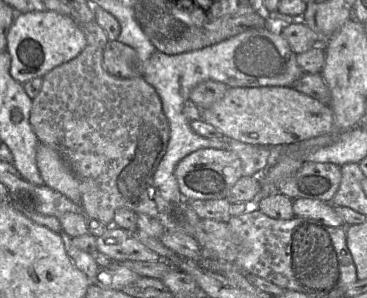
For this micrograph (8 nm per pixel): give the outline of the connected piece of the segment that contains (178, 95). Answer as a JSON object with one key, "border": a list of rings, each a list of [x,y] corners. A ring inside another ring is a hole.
{"border":[[[275,28],[250,29],[202,49],[176,55],[167,55],[155,50],[144,62],[143,77],[158,93],[170,127],[166,152],[153,175],[154,185],[162,197],[173,202],[184,199],[174,174],[176,165],[184,157],[203,148],[228,150],[224,137],[208,139],[195,133],[190,126],[191,121],[183,112],[184,104],[190,99],[190,92],[196,85],[213,80],[228,87],[293,87],[303,74],[304,71],[296,60],[296,54]]]}

